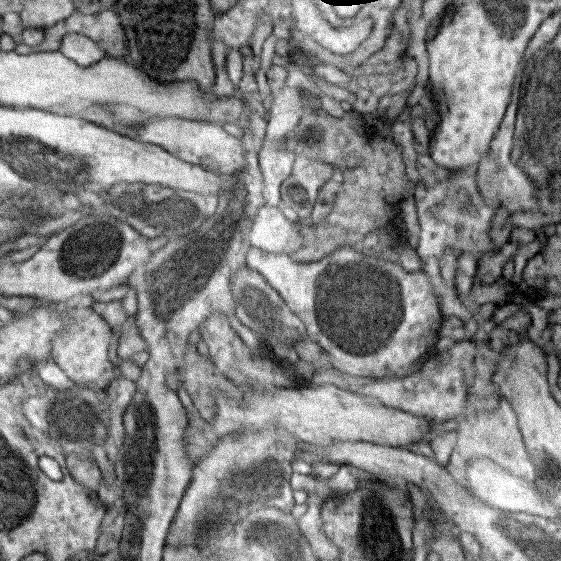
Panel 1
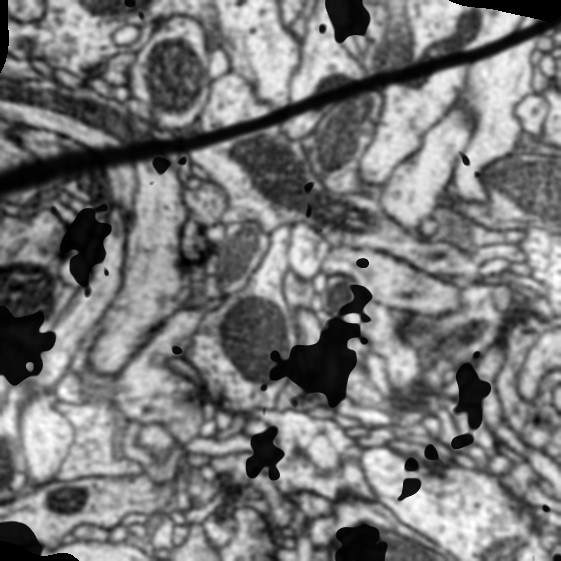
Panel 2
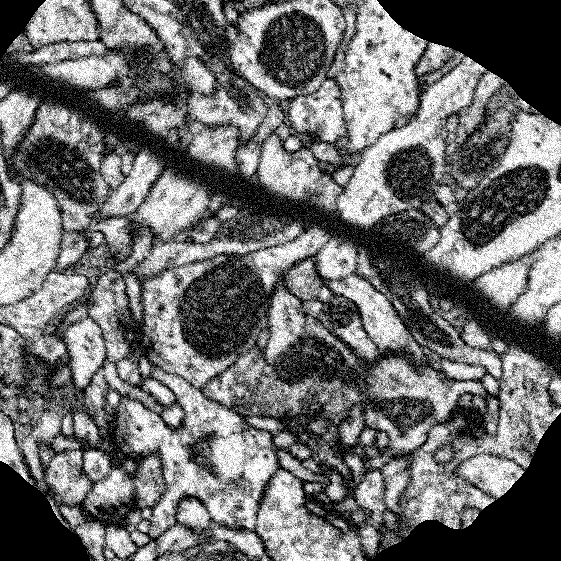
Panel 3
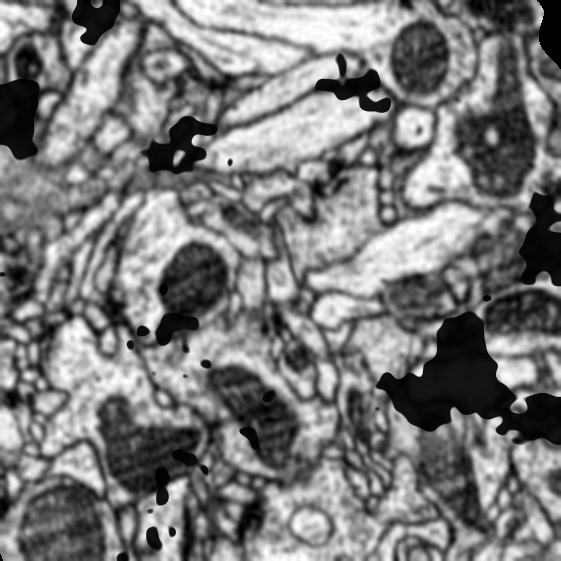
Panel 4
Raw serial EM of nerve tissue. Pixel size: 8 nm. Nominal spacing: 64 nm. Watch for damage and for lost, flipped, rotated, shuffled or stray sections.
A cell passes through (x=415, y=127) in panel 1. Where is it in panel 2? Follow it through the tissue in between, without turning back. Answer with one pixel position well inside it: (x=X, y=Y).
(x=404, y=448)

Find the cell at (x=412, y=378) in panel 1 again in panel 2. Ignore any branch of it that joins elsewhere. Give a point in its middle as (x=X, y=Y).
(x=149, y=396)

